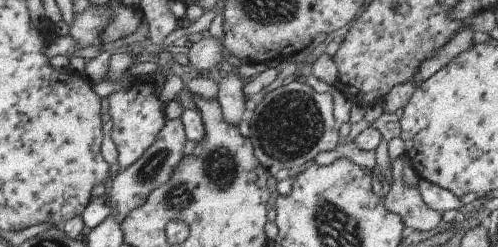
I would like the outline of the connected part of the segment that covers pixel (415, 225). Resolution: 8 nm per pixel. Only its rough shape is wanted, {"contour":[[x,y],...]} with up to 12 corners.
{"contour":[[403,154],[394,160],[384,207],[408,231],[430,231],[441,212],[404,182]]}

